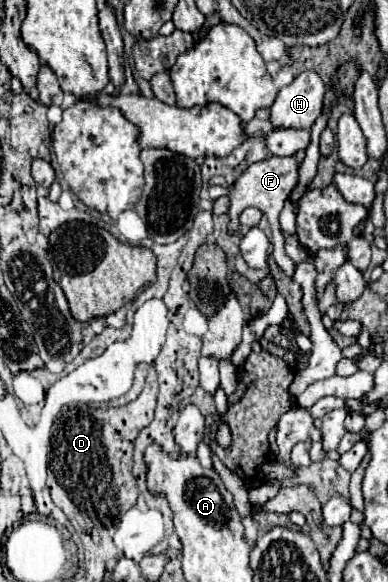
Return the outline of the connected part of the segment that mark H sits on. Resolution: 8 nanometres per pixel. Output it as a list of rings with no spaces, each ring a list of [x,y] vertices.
[[[314,70],[298,74],[292,84],[280,88],[272,104],[272,124],[284,128],[310,130],[314,120],[322,114],[326,84]]]

